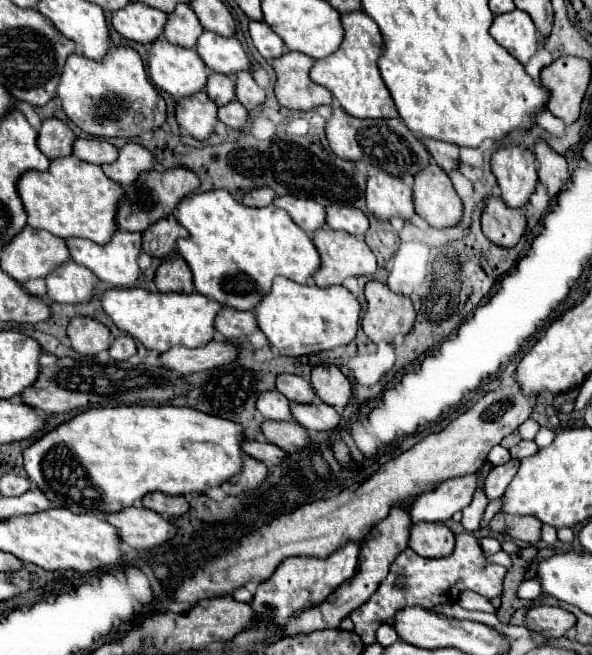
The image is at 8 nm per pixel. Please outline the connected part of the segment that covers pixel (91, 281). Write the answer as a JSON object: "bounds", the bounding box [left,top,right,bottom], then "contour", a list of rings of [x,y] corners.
{"bounds":[46,261,96,303],"contour":[[[74,261],[64,263],[46,277],[48,297],[58,303],[88,303],[94,297],[96,275]]]}

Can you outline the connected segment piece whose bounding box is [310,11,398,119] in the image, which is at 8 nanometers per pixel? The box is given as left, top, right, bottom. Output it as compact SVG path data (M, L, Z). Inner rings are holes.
M362 11L346 13L342 15L342 23L346 29L344 43L334 55L328 55L326 59L318 59L310 71L310 77L318 83L330 89L334 99L340 103L340 107L358 119L388 119L398 117L396 105L390 97L388 87L384 85L380 77L380 69L376 65L380 53L384 51L384 39L380 35L380 27Z

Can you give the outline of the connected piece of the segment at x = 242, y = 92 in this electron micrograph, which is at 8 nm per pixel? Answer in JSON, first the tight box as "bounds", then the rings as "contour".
{"bounds":[236,71,266,111],"contour":[[[240,71],[236,75],[236,99],[248,109],[248,111],[254,111],[254,109],[260,109],[266,101],[266,93],[262,87],[258,87],[258,83],[254,81],[252,73],[248,71]]]}

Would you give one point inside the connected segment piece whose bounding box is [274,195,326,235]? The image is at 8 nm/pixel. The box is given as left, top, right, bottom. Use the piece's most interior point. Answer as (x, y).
(311, 216)

